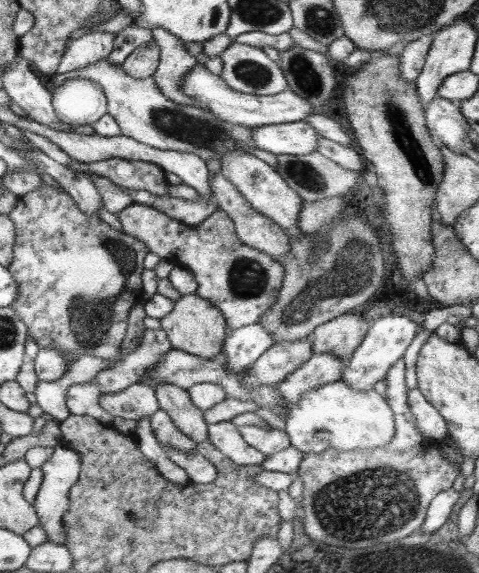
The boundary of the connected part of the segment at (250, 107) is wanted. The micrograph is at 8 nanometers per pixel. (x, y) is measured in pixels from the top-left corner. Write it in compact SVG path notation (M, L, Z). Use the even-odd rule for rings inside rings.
M201 62L194 65L182 81L181 89L194 99L198 107L206 106L218 118L230 124L242 125L248 128L255 126L266 126L270 124L280 124L288 122L298 122L315 112L315 108L308 104L306 98L298 96L289 88L285 91L270 96L258 96L254 94L244 94L237 90L232 90L219 74L212 74Z

